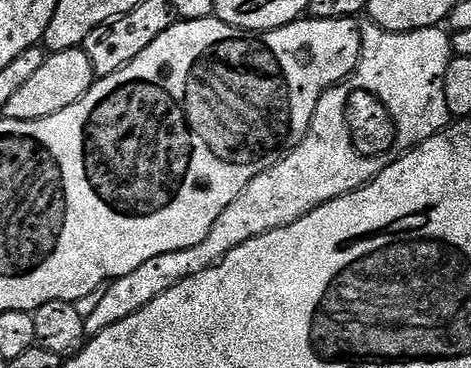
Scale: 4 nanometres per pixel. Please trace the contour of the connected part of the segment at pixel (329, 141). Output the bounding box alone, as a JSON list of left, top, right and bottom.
[84,22,452,338]

